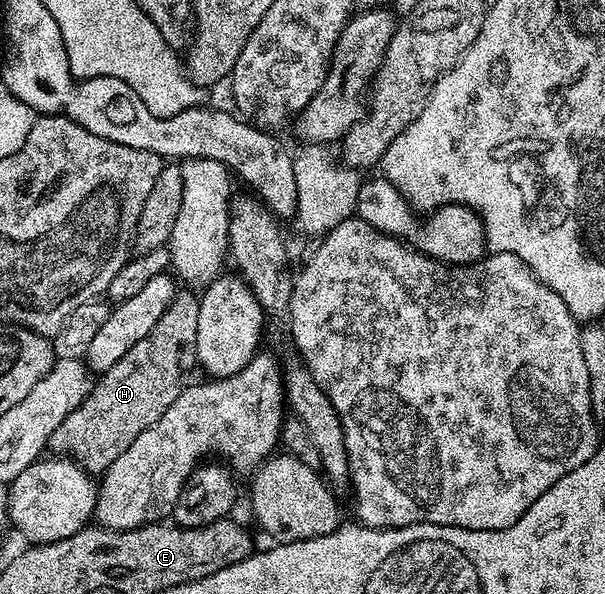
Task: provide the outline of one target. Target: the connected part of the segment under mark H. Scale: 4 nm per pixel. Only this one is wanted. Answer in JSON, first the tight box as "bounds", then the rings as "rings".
{"bounds":[48,288,200,475],"rings":[[[186,288],[177,291],[154,330],[136,342],[110,370],[97,377],[86,399],[62,420],[62,424],[48,439],[48,448],[53,455],[71,456],[89,475],[101,475],[143,430],[149,429],[170,408],[185,387],[187,374],[198,362],[196,346],[200,301],[197,293],[192,292],[195,291]]]}

